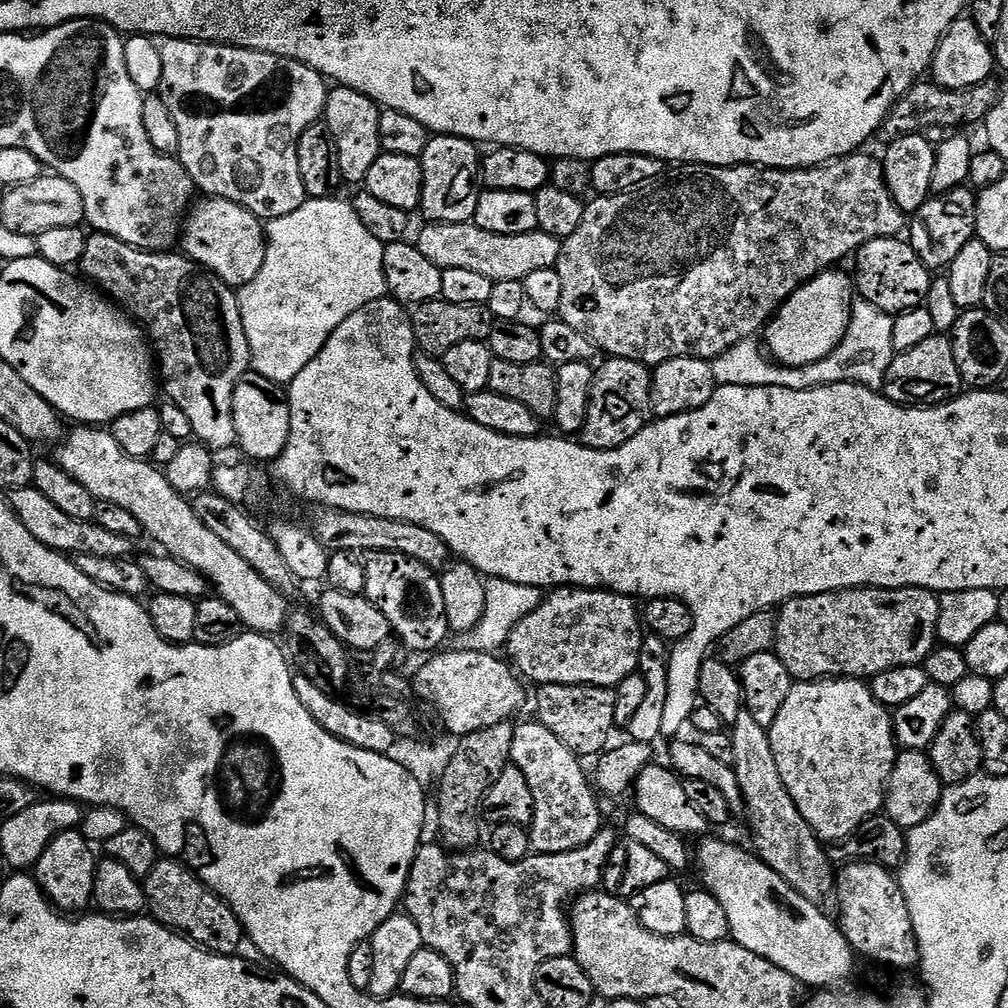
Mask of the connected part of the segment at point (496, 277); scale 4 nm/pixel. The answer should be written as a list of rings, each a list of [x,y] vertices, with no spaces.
[[[433,224],[423,225],[420,237],[414,240],[418,250],[441,270],[474,270],[478,274],[486,274],[486,278],[495,281],[524,279],[534,270],[555,268],[560,257],[562,241],[539,230],[530,234],[490,234],[490,230],[482,230],[475,224]]]

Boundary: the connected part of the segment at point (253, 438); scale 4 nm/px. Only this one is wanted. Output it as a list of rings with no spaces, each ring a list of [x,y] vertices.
[[[245,372],[234,390],[232,413],[236,444],[249,456],[249,461],[274,462],[286,450],[290,438],[290,406],[287,391],[281,385],[270,382],[270,378],[262,378],[257,372]]]

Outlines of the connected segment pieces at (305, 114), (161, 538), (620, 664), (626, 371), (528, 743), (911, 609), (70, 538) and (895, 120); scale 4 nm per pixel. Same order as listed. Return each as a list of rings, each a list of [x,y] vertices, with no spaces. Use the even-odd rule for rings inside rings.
[[[169,39],[160,49],[162,54],[162,82],[160,83],[160,97],[166,102],[166,110],[170,110],[170,118],[178,126],[178,142],[180,155],[178,157],[197,189],[205,197],[218,200],[229,200],[242,206],[250,214],[254,214],[262,222],[274,218],[286,218],[286,214],[294,214],[298,206],[309,199],[302,186],[302,174],[298,174],[298,138],[311,124],[317,123],[324,115],[324,107],[328,101],[329,85],[325,77],[297,60],[290,60],[286,56],[276,56],[273,52],[253,52],[251,48],[233,48],[215,42],[201,42],[199,40]]]
[[[103,427],[73,428],[76,429],[73,432],[71,429],[63,437],[54,455],[55,463],[66,470],[66,474],[78,478],[78,482],[82,482],[82,486],[86,486],[97,501],[115,502],[117,506],[130,510],[130,514],[138,518],[141,529],[147,535],[149,532],[164,547],[161,549],[167,555],[198,570],[198,574],[207,578],[211,591],[238,613],[248,632],[277,634],[285,631],[290,611],[289,597],[270,586],[270,582],[266,582],[254,566],[248,565],[239,554],[230,550],[230,546],[226,546],[226,542],[222,542],[222,538],[215,536],[203,524],[202,518],[198,518],[193,501],[174,490],[167,475],[157,465],[126,454],[126,450],[114,442],[111,431]]]
[[[558,588],[549,591],[543,597],[538,606],[538,610],[534,610],[530,614],[526,614],[526,618],[522,618],[522,622],[518,622],[518,626],[514,626],[514,630],[510,634],[508,643],[506,645],[507,659],[510,661],[513,669],[525,681],[533,680],[533,685],[539,686],[541,684],[559,684],[561,682],[566,684],[593,684],[599,688],[610,688],[615,690],[619,683],[637,675],[640,666],[640,651],[642,650],[642,642],[644,641],[646,632],[642,627],[642,612],[638,607],[637,601],[631,596],[624,596],[621,592],[610,592],[606,588]]]
[[[608,358],[601,368],[595,369],[596,377],[590,390],[590,406],[582,433],[582,443],[588,448],[610,450],[630,442],[653,419],[652,373],[649,365],[626,358]]]
[[[539,722],[532,724],[520,724],[514,734],[514,746],[510,746],[512,765],[522,770],[527,784],[530,785],[530,794],[534,794],[534,818],[530,825],[532,838],[532,852],[549,856],[550,854],[562,854],[570,850],[578,850],[586,846],[600,833],[602,821],[600,821],[600,804],[596,801],[597,793],[594,791],[593,781],[584,773],[581,757],[575,756],[550,730],[546,730]]]
[[[843,588],[841,592],[799,596],[779,605],[774,651],[796,682],[871,678],[882,674],[882,670],[894,670],[898,666],[923,665],[925,658],[938,646],[939,609],[939,595],[925,588]]]
[[[35,486],[11,489],[6,499],[18,522],[22,522],[22,526],[26,526],[26,530],[30,530],[30,534],[34,534],[34,538],[38,538],[38,542],[42,542],[42,546],[50,550],[115,560],[123,560],[133,555],[133,541],[122,538],[122,534],[110,534],[110,530],[102,530],[102,526],[98,526],[92,520],[70,518],[70,514],[58,510],[58,506],[54,506],[54,502],[50,502],[50,498],[46,498],[46,494],[42,494],[42,490]]]
[[[993,78],[986,82],[978,82],[974,86],[966,86],[962,90],[940,88],[931,82],[918,82],[888,111],[888,116],[884,119],[883,135],[888,135],[887,139],[893,141],[900,136],[924,134],[930,127],[964,130],[967,124],[983,125],[990,110],[994,110],[1000,97],[1002,85],[998,80]]]

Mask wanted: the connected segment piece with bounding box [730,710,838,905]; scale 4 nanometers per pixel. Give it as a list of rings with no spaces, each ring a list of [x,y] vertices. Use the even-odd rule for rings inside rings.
[[[745,710],[738,714],[738,722],[730,725],[730,735],[734,742],[732,769],[736,772],[738,786],[742,790],[744,799],[744,812],[746,817],[748,816],[749,826],[752,827],[752,840],[756,843],[755,855],[764,860],[766,866],[770,866],[770,870],[774,870],[782,878],[786,878],[786,882],[790,882],[790,886],[794,886],[794,890],[798,890],[798,894],[802,894],[802,898],[823,905],[824,900],[830,899],[831,896],[833,899],[837,895],[838,872],[837,869],[832,869],[832,860],[824,853],[825,845],[816,835],[815,830],[808,825],[806,818],[802,818],[798,806],[794,806],[794,798],[790,798],[790,794],[782,782],[782,774],[778,774],[778,762],[774,762],[774,750],[770,750],[768,729],[758,726],[753,715]]]

